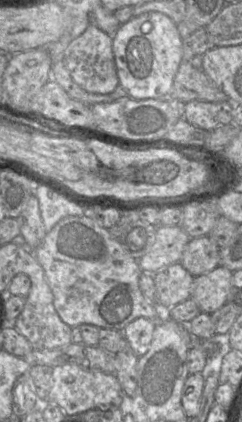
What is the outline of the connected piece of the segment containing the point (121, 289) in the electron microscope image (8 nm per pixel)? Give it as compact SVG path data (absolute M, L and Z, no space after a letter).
M67 216L61 219L49 232L41 244L31 250L42 266L48 285L54 297L54 308L61 320L71 328L81 324L94 325L100 329L123 331L139 317L162 321L165 318L157 304L152 304L142 293L139 280L142 270L138 263L124 250L120 242L113 238L108 229L88 216Z

